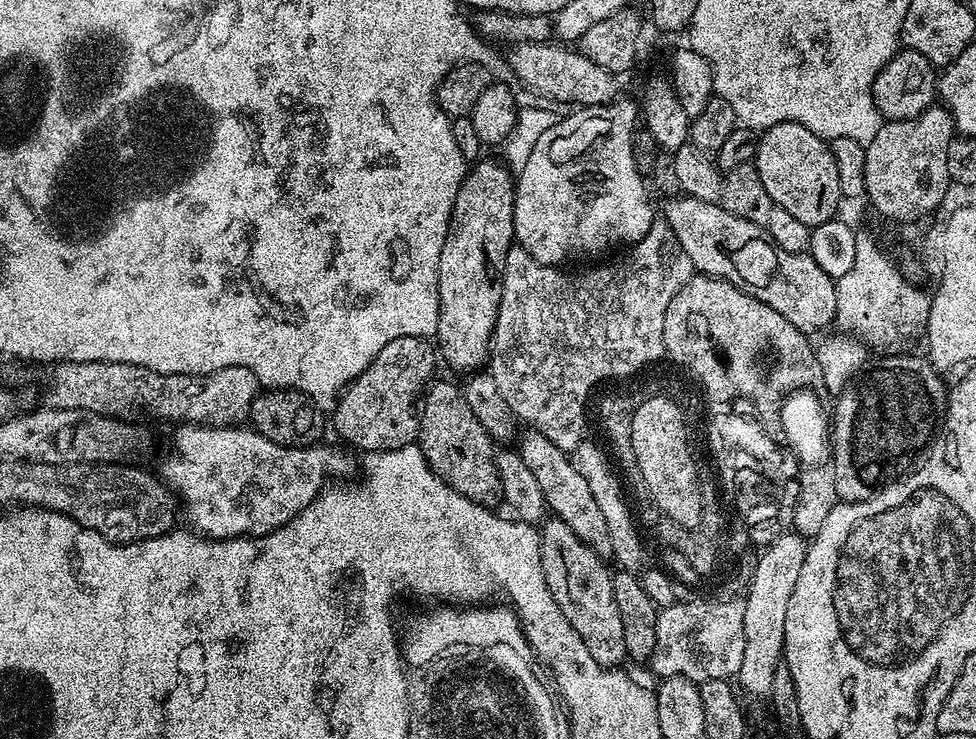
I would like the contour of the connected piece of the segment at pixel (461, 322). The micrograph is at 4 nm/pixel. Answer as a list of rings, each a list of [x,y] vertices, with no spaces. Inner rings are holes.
[[[480,158],[467,169],[452,207],[442,258],[438,262],[440,313],[434,340],[443,363],[445,360],[463,374],[483,369],[490,360],[506,254],[516,239],[515,201],[513,173],[508,173],[507,166],[496,160]]]

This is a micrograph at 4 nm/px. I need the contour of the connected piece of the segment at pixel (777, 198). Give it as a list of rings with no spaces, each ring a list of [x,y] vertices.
[[[778,122],[778,126],[770,126],[759,133],[754,163],[762,178],[762,186],[766,186],[766,194],[770,194],[775,207],[786,210],[791,217],[798,218],[809,229],[837,219],[839,212],[836,211],[842,205],[842,197],[838,186],[838,166],[834,166],[834,154],[829,141],[806,130],[806,126],[798,122]]]

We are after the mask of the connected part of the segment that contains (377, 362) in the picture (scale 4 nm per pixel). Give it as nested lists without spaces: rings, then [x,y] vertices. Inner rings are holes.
[[[403,336],[386,342],[370,367],[340,393],[331,409],[331,427],[336,427],[343,443],[361,448],[364,454],[393,452],[413,443],[418,436],[418,401],[437,375],[436,360],[438,364],[438,352],[431,339]]]

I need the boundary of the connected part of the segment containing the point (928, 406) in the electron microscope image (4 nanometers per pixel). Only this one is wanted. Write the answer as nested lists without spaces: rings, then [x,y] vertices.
[[[881,355],[873,364],[871,361],[861,368],[835,397],[836,409],[832,414],[830,412],[830,466],[834,470],[835,489],[840,502],[853,504],[870,498],[877,486],[889,478],[907,473],[913,467],[912,459],[920,451],[923,453],[937,435],[949,389],[946,384],[944,388],[944,380],[940,377],[943,375],[927,359],[919,360],[912,355]]]

